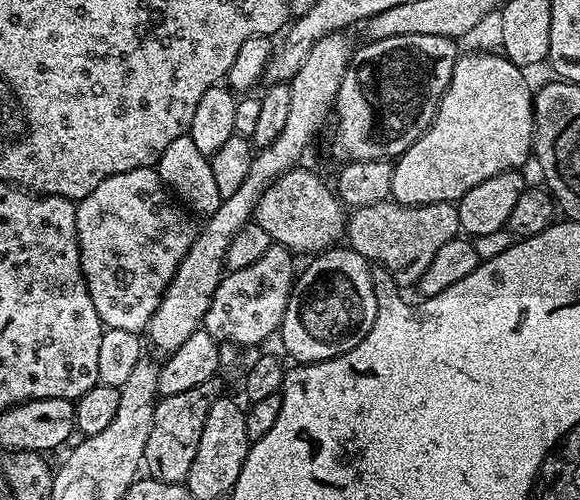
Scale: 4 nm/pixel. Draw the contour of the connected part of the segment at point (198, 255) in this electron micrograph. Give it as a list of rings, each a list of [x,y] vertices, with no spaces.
[[[342,32],[329,34],[312,44],[312,52],[304,56],[304,64],[300,64],[300,68],[288,83],[292,92],[292,105],[280,136],[276,136],[272,144],[261,147],[255,153],[252,168],[248,168],[244,184],[240,184],[240,189],[233,196],[223,198],[222,206],[205,219],[206,227],[197,231],[192,248],[188,248],[184,260],[180,260],[176,276],[168,284],[152,320],[145,329],[145,333],[150,334],[151,344],[162,356],[168,356],[173,350],[180,348],[180,344],[184,344],[188,336],[200,329],[202,317],[208,312],[212,296],[222,279],[232,236],[236,236],[236,232],[240,232],[240,228],[244,228],[247,222],[251,221],[256,204],[267,188],[284,172],[293,170],[303,161],[302,157],[305,156],[306,149],[313,144],[318,129],[329,114],[331,117],[338,101],[340,80],[344,80],[344,72],[350,67],[352,57],[352,45],[350,46],[346,37]]]

